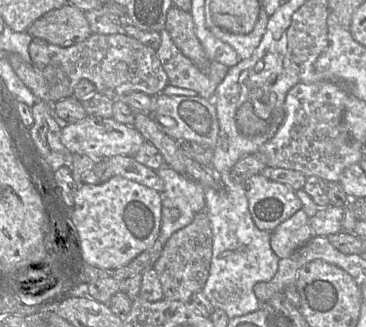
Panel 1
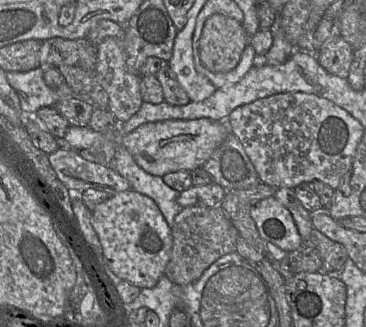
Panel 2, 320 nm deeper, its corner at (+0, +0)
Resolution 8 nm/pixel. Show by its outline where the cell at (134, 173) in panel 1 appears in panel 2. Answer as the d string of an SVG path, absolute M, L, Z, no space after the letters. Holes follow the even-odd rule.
M59 147L48 155L59 180L68 188L83 192L93 188L114 195L131 189L127 179L111 167L90 162L73 148Z

